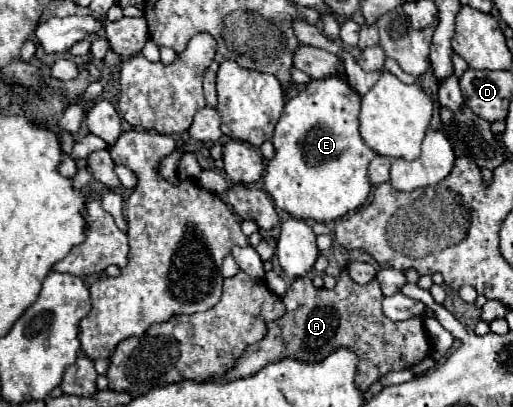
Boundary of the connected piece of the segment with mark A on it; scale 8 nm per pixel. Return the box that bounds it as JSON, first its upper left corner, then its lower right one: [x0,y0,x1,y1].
[223,269,431,391]

